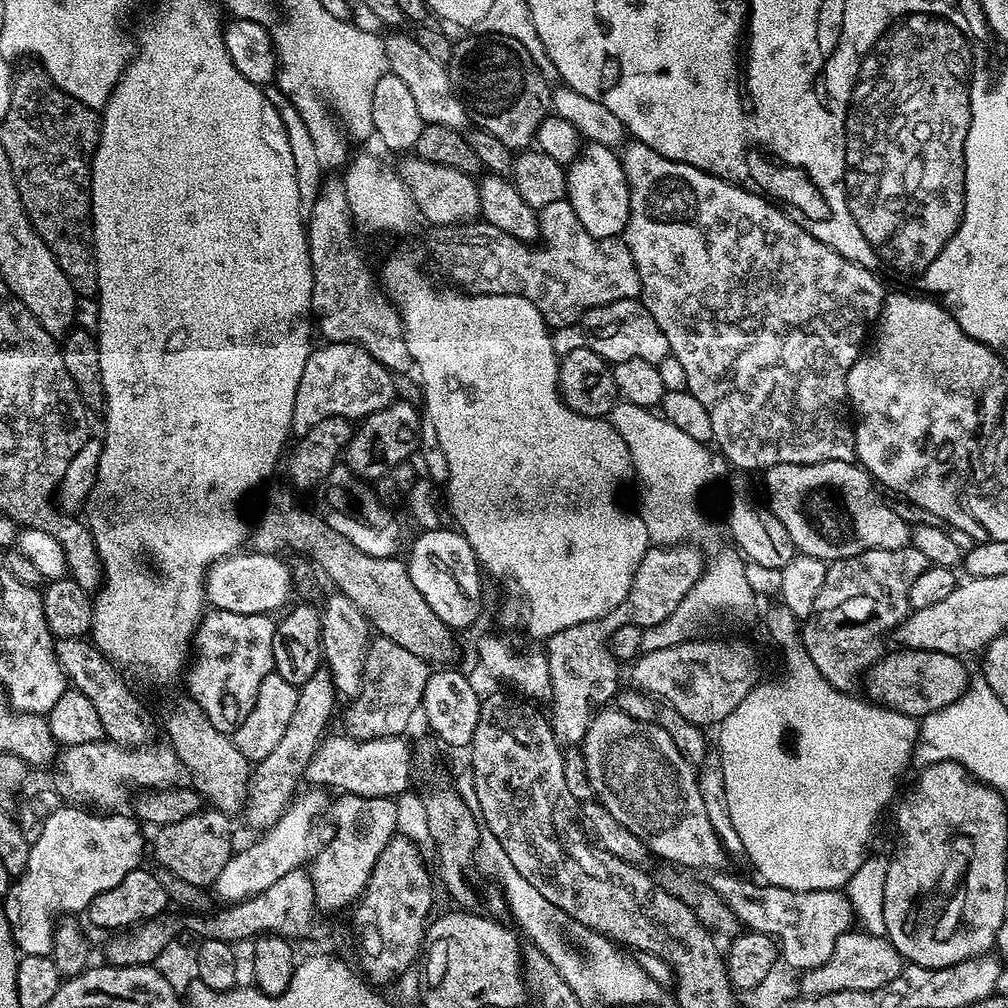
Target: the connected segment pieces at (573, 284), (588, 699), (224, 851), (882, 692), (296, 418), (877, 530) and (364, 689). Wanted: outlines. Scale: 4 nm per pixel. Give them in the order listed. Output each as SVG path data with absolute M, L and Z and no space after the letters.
M564 198L539 213L544 215L544 230L539 247L530 252L524 252L528 245L525 241L508 244L508 234L483 222L445 227L442 236L454 237L456 256L464 260L464 277L459 287L468 294L526 298L552 330L579 325L587 312L595 308L639 297L638 266L634 266L623 239L599 240L586 234L578 214Z
M629 600L614 606L614 610L610 610L610 614L602 618L558 630L558 634L547 637L546 655L552 683L550 721L553 733L561 745L583 745L584 735L594 713L609 702L615 701L621 684L620 664L612 653L612 639L627 624L640 624L640 607Z
M201 810L192 817L184 818L161 827L156 836L156 860L165 872L182 878L182 882L197 886L215 885L225 875L224 867L232 856L232 824L227 815L215 810Z
M915 650L899 651L892 654L890 652L868 669L866 684L868 680L869 694L867 695L873 701L883 702L895 712L923 718L934 710L942 710L942 706L954 702L963 694L966 680L956 672L948 676L948 668L944 664L949 663L950 657L946 654Z
M328 342L315 347L295 394L292 433L302 437L319 423L332 417L346 417L358 422L378 410L395 403L397 394L395 380L388 369L381 366L369 352L352 343Z
M859 463L775 464L763 469L763 476L768 508L786 526L797 553L831 562L875 548L909 547L910 525L876 493L877 485Z
M382 635L375 637L373 644L367 645L364 655L363 684L356 696L351 697L348 717L344 720L343 731L355 740L382 739L384 736L399 737L407 733L412 715L421 711L424 702L426 682L430 675L430 665L418 654L390 642Z

